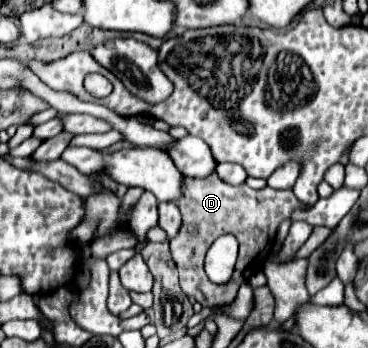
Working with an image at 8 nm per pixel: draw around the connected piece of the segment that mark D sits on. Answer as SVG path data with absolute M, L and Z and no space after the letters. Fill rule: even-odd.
M216 174L208 178L186 178L184 180L184 196L178 202L182 212L182 228L176 238L170 240L170 252L180 272L180 286L182 292L190 298L196 298L198 304L204 308L228 304L234 300L240 284L248 282L248 278L264 268L268 254L274 244L274 236L282 220L292 218L292 212L306 210L304 204L300 204L292 190L274 190L274 188L262 188L252 190L248 184L230 186L222 182ZM222 234L234 234L240 242L240 254L236 262L236 270L226 284L214 284L208 280L204 272L204 256L214 238Z

